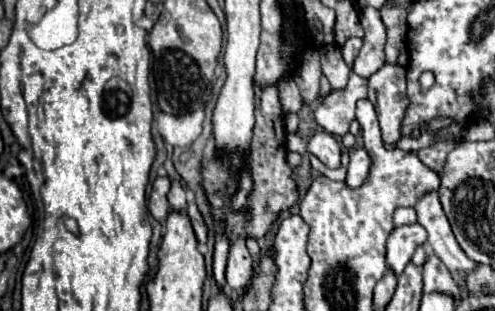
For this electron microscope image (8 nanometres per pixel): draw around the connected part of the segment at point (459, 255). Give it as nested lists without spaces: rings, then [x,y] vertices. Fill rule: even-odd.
[[[430,192],[418,200],[414,206],[418,212],[418,224],[422,224],[428,232],[428,244],[434,250],[434,254],[448,266],[452,272],[456,284],[462,288],[462,278],[476,266],[460,248],[456,242],[450,222],[446,214],[442,212],[442,206],[438,202],[438,194]]]

